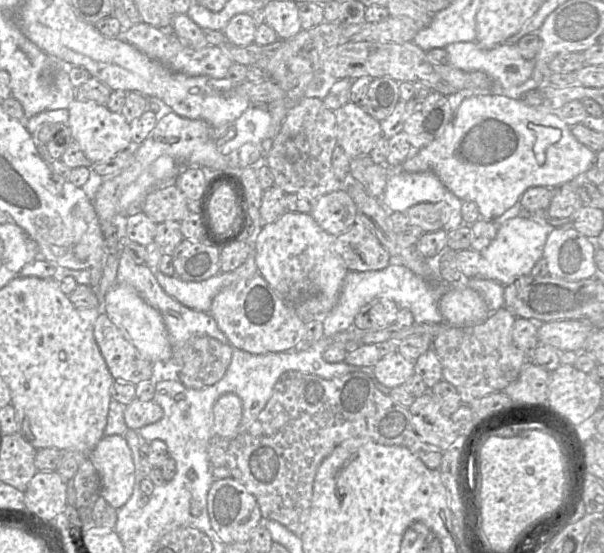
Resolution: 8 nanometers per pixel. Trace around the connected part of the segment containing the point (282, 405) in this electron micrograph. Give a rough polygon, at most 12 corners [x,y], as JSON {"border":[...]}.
{"border":[[287,371],[226,467],[300,537],[343,441],[438,470],[408,408],[362,372]]}

